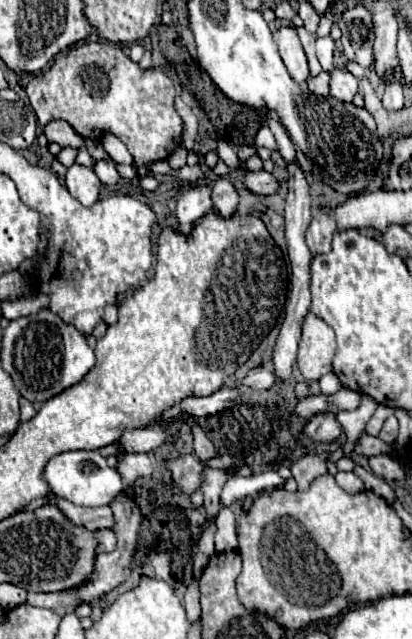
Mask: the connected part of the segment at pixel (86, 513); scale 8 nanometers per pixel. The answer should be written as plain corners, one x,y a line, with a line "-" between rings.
54,497
50,501
50,505
58,507
70,521
74,521
74,525
82,525
90,531
114,525
110,507
78,507
78,505
74,505
62,497

